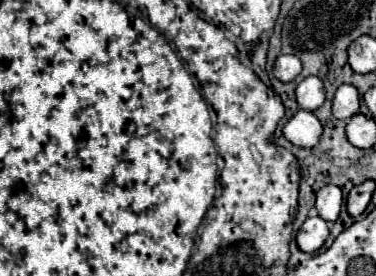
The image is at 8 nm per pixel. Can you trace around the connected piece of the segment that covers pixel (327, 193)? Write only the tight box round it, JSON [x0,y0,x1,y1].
[315,185,343,221]

